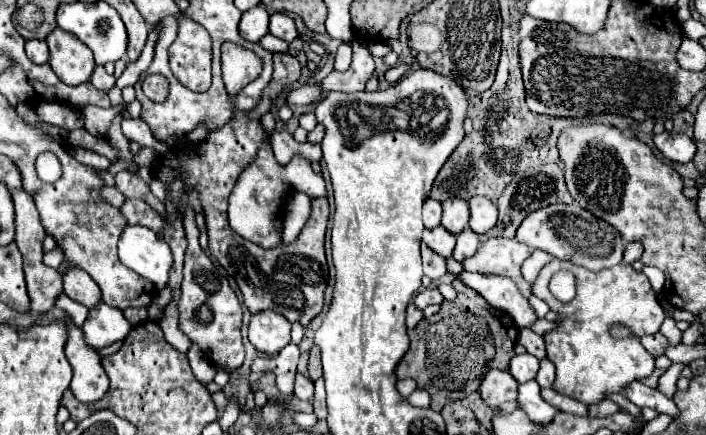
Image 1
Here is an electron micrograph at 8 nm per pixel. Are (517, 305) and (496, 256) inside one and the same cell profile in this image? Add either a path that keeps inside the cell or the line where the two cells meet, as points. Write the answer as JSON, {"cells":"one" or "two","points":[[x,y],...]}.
{"cells":"two","points":[[464,270],[469,270],[470,272],[484,273],[487,275],[508,275],[516,281],[517,287],[520,289],[520,292],[528,299]]}

